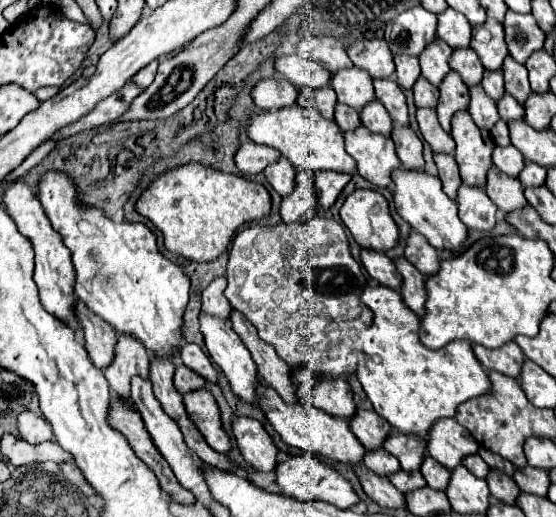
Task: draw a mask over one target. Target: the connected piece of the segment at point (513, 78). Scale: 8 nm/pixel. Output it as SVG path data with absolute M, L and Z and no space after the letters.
M506 56L504 58L504 80L506 80L506 92L512 94L520 104L526 102L526 98L532 94L530 90L530 84L528 84L528 74L526 74L526 68L524 64L516 62L512 56Z

